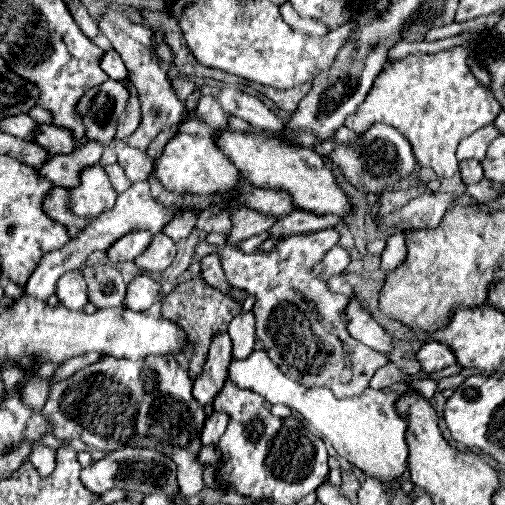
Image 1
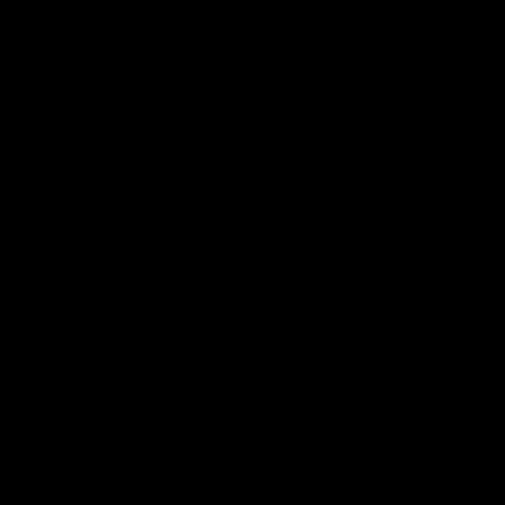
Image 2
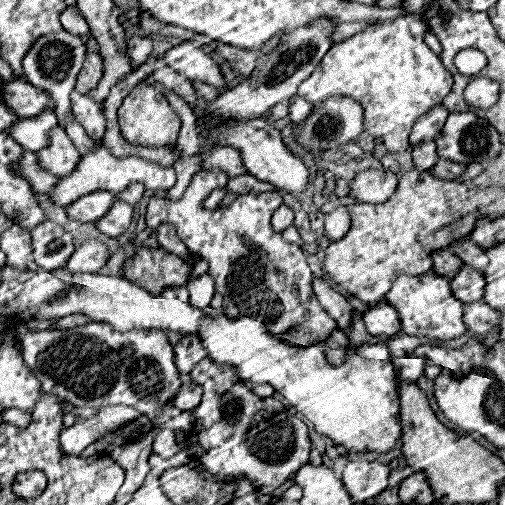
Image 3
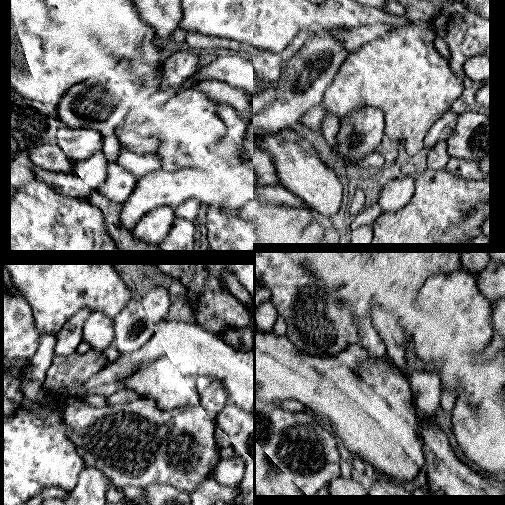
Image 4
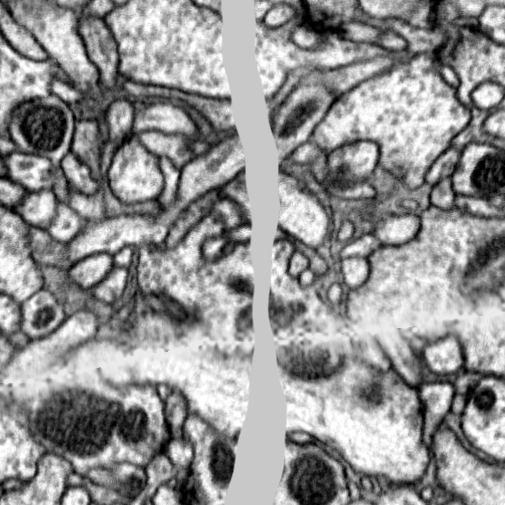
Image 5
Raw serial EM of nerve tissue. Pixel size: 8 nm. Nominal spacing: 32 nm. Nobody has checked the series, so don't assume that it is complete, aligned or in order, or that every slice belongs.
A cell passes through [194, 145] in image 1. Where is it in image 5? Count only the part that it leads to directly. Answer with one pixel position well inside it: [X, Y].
[134, 174]

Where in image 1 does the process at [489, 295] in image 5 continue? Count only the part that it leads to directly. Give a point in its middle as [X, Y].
[502, 295]

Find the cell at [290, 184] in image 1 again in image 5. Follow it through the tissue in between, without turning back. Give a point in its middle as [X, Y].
[301, 215]

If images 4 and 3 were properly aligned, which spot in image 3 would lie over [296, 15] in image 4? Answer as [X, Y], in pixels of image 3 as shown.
[276, 12]

